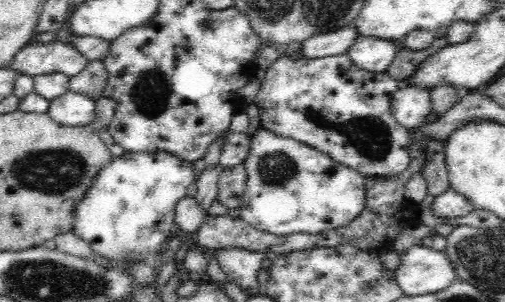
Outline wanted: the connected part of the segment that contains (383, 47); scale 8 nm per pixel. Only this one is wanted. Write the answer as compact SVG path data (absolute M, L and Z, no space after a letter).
M359 38L345 54L357 68L367 72L383 73L395 58L395 44L379 38Z

